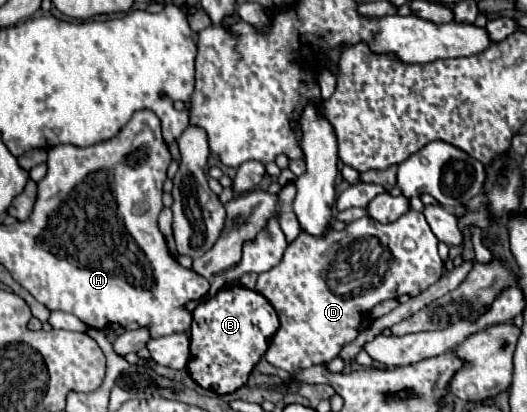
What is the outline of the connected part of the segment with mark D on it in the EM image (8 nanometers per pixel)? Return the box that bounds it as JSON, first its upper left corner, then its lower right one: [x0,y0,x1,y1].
[254,210,442,372]

